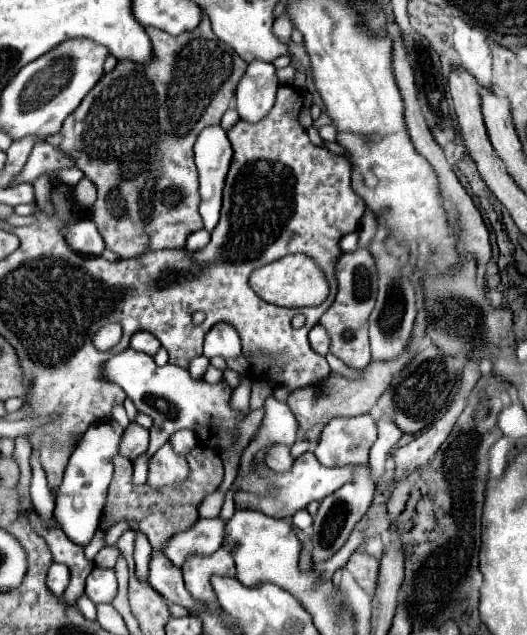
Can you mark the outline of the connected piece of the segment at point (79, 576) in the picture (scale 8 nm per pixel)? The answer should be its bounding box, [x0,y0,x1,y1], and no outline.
[30,510,94,606]

